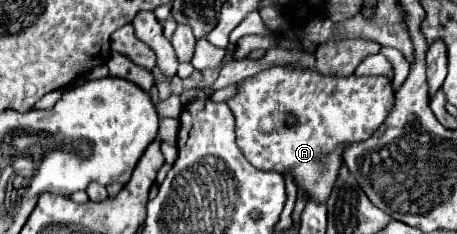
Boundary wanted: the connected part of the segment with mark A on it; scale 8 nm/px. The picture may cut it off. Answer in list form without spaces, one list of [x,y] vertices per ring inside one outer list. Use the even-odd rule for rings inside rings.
[[[271,67],[259,71],[257,75],[239,83],[239,93],[227,101],[235,117],[237,145],[247,161],[257,169],[267,171],[289,171],[293,181],[307,191],[307,197],[325,203],[329,199],[331,187],[335,183],[337,171],[343,163],[341,153],[345,143],[363,141],[373,135],[373,131],[383,123],[385,115],[393,107],[393,87],[387,77],[321,77],[315,69],[283,69]],[[287,113],[297,115],[297,127],[289,129],[285,125]]]

